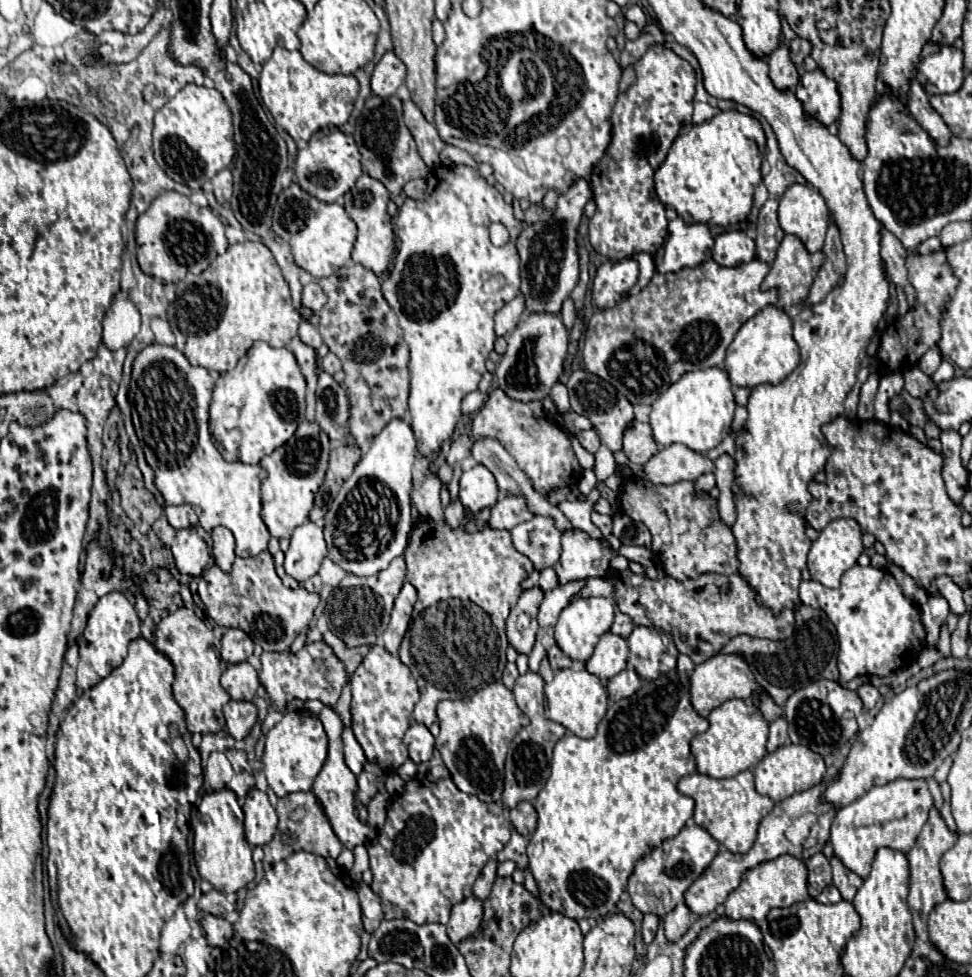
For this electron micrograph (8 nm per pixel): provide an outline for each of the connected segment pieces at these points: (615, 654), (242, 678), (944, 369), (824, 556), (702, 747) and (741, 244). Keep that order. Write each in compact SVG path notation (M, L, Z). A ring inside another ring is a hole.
M605 633L601 635L593 655L587 661L587 671L597 675L601 681L607 681L625 669L627 655L627 641L623 637L617 637L615 633Z
M247 661L227 665L227 669L221 677L221 685L231 695L231 699L251 701L255 697L257 687L259 687L257 671Z
M943 359L943 363L939 365L939 369L933 373L933 383L939 385L941 381L949 381L951 377L953 377L953 365Z
M835 519L835 521L831 521L819 533L819 539L813 541L811 551L807 555L807 567L809 567L811 579L819 581L825 587L837 589L837 585L841 585L843 573L849 571L857 563L861 553L863 553L863 531L857 525L857 521L853 521L853 519Z
M729 699L711 711L709 729L695 735L691 741L691 755L697 761L697 771L709 777L735 777L737 773L755 767L767 755L769 723L761 715L759 707L745 699Z
M725 231L715 239L713 259L723 267L735 267L755 259L755 241L745 231Z

